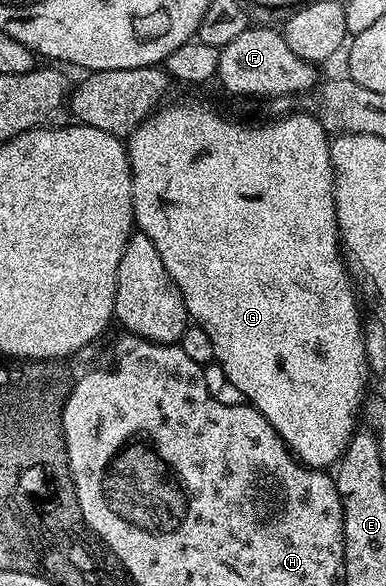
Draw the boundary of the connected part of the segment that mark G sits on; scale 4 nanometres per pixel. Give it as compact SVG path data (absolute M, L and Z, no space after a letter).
M184 101L181 105L168 105L156 110L151 117L147 117L135 131L130 134L126 141L128 151L128 162L132 168L132 215L134 225L139 232L145 233L154 247L158 247L158 255L162 255L162 263L166 263L166 271L170 275L170 279L174 279L174 283L180 289L180 294L184 300L184 306L188 312L189 318L195 324L202 327L202 331L206 331L206 335L210 335L210 343L214 343L214 355L216 356L215 364L220 365L220 369L224 372L223 380L227 384L238 387L238 391L242 391L245 402L251 405L253 409L257 409L266 420L272 424L274 431L282 438L284 444L292 452L293 457L304 465L308 465L311 469L327 470L329 467L335 466L340 457L344 454L348 442L352 440L356 425L356 412L360 409L360 400L364 397L364 388L368 385L368 375L370 376L370 368L368 365L366 343L364 342L364 334L366 330L365 323L360 322L360 309L356 306L356 289L352 286L352 277L348 274L348 269L344 266L346 262L345 254L342 252L342 242L340 239L340 228L336 222L336 203L334 201L334 187L332 182L332 160L330 159L330 134L320 126L318 119L305 111L297 111L289 117L284 117L281 121L272 121L269 125L239 125L236 121L231 121L228 117L223 117L220 113L215 113L208 105L199 105L196 101Z

